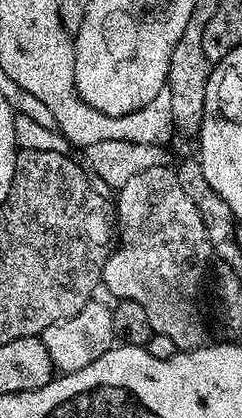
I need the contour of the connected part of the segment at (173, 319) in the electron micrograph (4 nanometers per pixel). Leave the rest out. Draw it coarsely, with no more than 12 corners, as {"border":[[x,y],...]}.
{"border":[[175,168],[118,189],[112,297],[204,347],[209,234]]}

